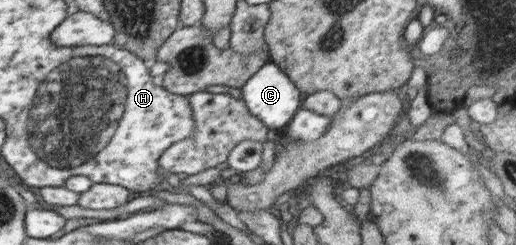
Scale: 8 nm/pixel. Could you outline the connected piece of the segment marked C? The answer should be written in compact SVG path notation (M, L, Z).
M272 63L262 66L256 74L253 74L244 86L241 86L243 101L248 110L261 120L269 129L282 128L286 126L296 111L302 108L305 95L293 83L289 75L278 69Z

